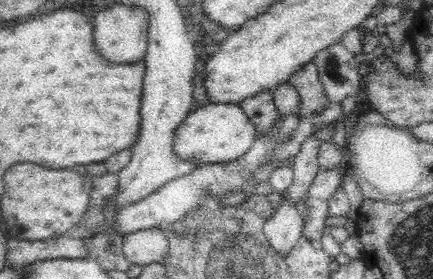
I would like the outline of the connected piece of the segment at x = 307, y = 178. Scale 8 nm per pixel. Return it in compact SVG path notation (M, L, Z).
M314 134L309 136L300 147L300 151L292 159L293 182L285 192L286 198L294 204L302 200L306 195L310 184L320 169L318 163L318 148L322 141L319 141Z

